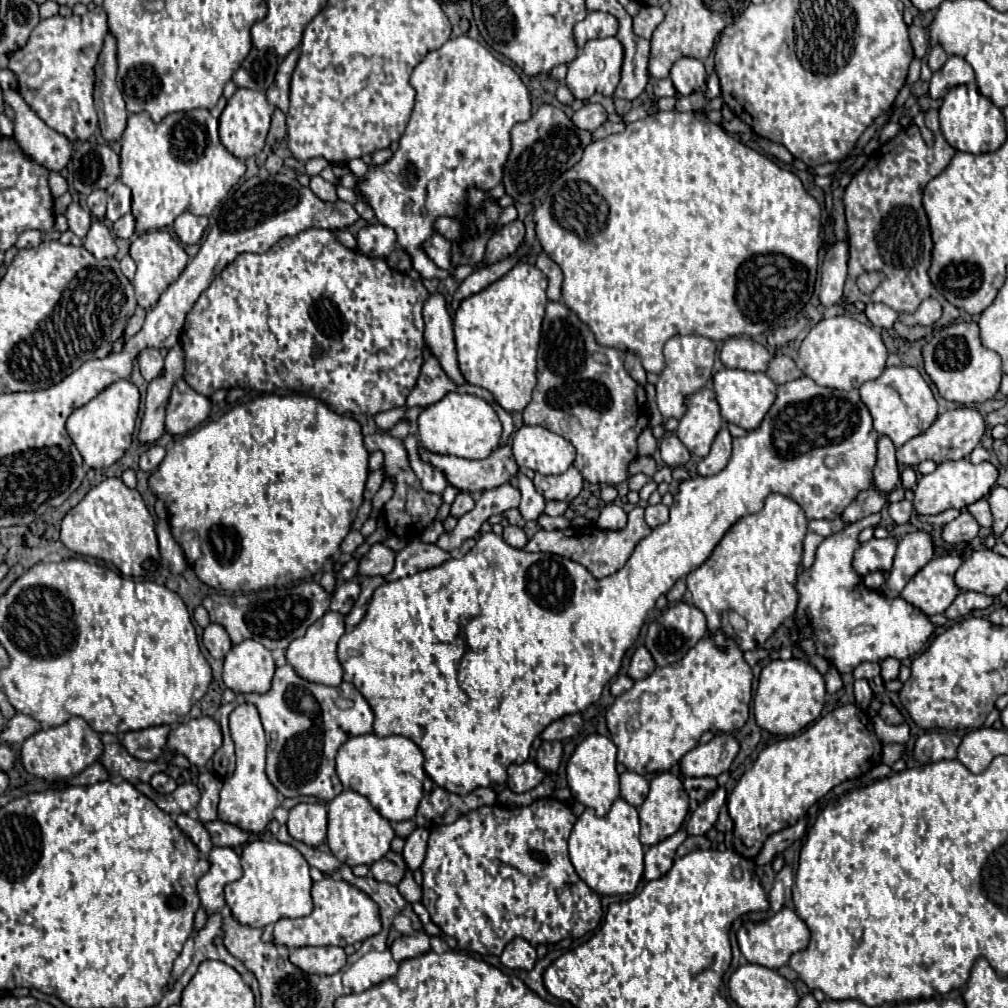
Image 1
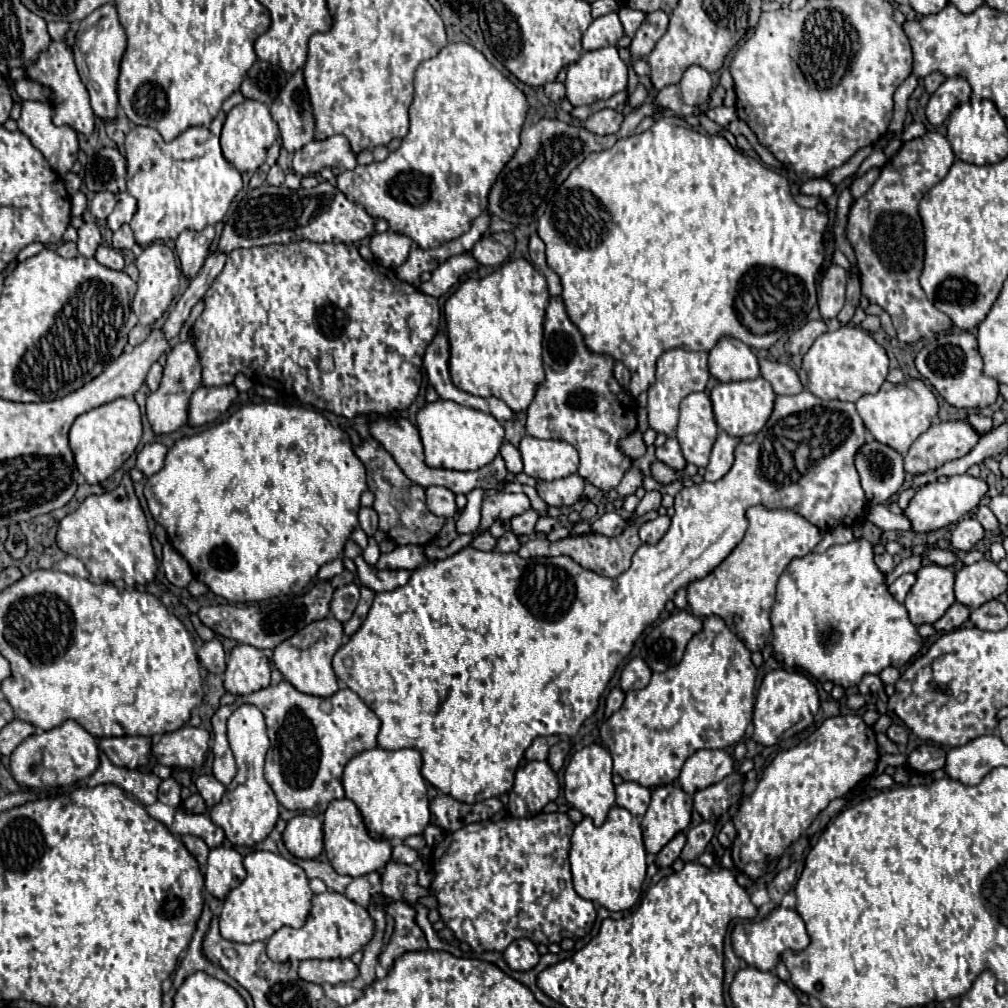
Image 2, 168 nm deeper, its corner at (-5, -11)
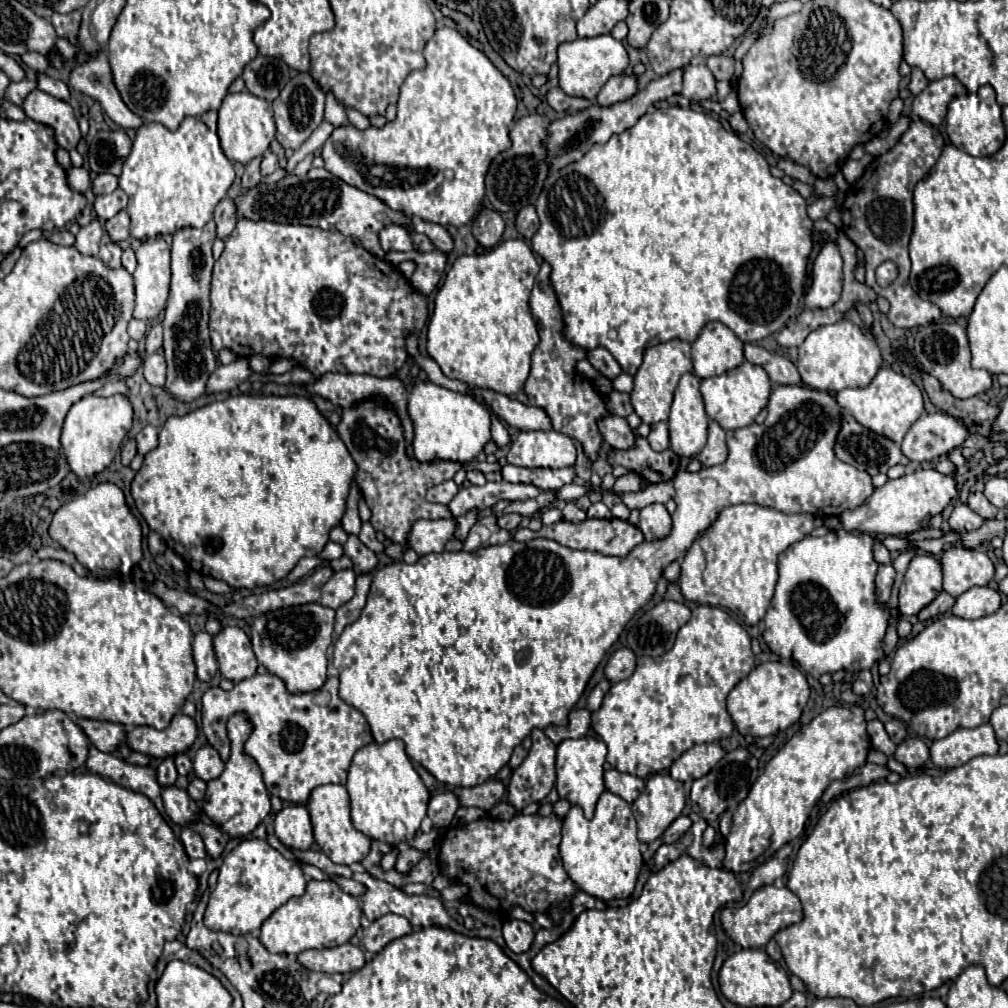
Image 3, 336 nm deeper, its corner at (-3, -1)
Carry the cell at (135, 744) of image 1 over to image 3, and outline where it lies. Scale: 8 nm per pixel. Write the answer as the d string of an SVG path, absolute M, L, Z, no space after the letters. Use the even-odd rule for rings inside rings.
M80 718L80 720L76 720L76 724L84 730L88 740L100 752L112 752L120 742L124 742L124 728L120 724L88 720L88 718Z

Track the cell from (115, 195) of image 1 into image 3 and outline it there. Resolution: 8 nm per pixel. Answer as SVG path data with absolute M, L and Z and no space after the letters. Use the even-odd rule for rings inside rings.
M116 188L112 194L96 196L94 210L96 210L96 214L98 214L100 220L108 220L108 218L116 216L120 210L124 210L126 202L128 202L128 196L124 194L124 190Z

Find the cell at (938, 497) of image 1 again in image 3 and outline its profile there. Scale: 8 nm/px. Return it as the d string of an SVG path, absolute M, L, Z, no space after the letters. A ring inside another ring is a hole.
M934 468L916 470L912 474L904 474L896 480L888 480L884 486L874 488L872 496L858 506L856 510L844 510L840 514L840 522L848 532L868 532L868 534L886 534L886 536L908 536L918 532L928 520L942 512L950 500L956 496L956 482L952 476L944 476Z

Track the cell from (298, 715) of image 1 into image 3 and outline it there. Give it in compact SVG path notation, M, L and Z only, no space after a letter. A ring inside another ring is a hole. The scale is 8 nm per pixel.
M256 674L240 680L230 692L208 688L202 696L202 730L226 762L230 758L226 722L234 714L246 714L252 724L252 732L244 744L244 752L256 760L268 792L286 802L306 804L312 788L322 784L346 784L352 754L374 740L366 718L354 706L340 700L338 690L339 679L332 676L317 691L288 694L284 682L272 674ZM332 683L336 684L334 688ZM327 684L330 684L328 690ZM328 692L332 696L330 702L327 700ZM325 701L328 704L323 706L321 702Z

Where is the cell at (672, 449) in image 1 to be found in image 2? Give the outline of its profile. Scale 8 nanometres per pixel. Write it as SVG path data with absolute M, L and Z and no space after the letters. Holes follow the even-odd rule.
M674 436L668 438L668 442L662 448L656 448L656 458L660 462L664 462L666 466L670 466L672 470L684 470L686 468L686 460L682 456L682 450L678 446L678 440Z

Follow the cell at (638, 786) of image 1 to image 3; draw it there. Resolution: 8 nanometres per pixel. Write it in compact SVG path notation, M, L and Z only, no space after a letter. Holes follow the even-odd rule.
M606 770L604 784L606 784L606 790L624 798L628 804L632 804L640 796L640 790L644 790L642 778L638 778L634 774L624 774L618 770Z

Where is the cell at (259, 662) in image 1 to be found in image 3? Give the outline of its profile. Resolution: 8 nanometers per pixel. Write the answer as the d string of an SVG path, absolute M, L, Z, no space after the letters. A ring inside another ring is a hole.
M228 626L222 628L214 640L214 652L218 660L220 674L232 682L240 682L256 674L258 662L250 646L250 638L244 630Z

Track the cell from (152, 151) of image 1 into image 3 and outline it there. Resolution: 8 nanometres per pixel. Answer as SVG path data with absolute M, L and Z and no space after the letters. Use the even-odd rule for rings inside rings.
M186 118L178 130L168 130L162 124L144 124L136 132L136 140L130 156L126 158L120 174L120 188L128 194L126 212L130 216L130 236L136 240L174 234L180 228L202 228L212 220L216 204L226 196L236 174L232 162L220 148L218 134L210 132L200 118Z

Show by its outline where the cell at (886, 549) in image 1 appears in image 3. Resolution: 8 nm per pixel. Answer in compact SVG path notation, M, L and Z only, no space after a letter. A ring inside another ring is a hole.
M876 542L876 544L874 544L874 560L876 560L878 564L890 564L890 562L892 562L888 548L886 548L882 542Z

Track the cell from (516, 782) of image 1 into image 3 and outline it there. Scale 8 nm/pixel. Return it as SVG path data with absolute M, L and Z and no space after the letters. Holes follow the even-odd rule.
M538 728L532 730L532 748L526 760L512 772L508 784L508 802L522 810L532 802L546 798L556 782L556 746Z

